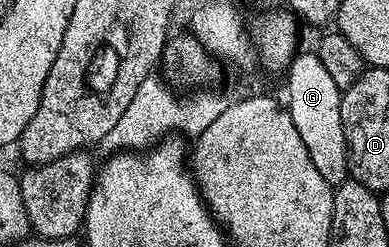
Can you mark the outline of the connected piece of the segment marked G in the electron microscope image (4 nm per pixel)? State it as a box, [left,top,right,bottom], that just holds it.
[286,53,348,189]

